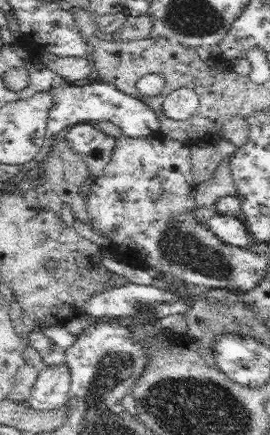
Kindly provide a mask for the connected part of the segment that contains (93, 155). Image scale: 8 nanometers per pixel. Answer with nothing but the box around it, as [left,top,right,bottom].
[65,122,116,199]

